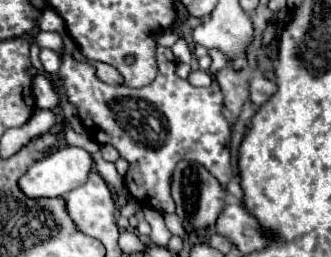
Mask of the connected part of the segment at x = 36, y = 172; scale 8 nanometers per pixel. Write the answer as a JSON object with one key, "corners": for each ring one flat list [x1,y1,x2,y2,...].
{"corners":[[65,147,31,165,29,171,19,179,19,189,29,199,63,197,71,189,85,183,91,165,93,159,87,151]]}

